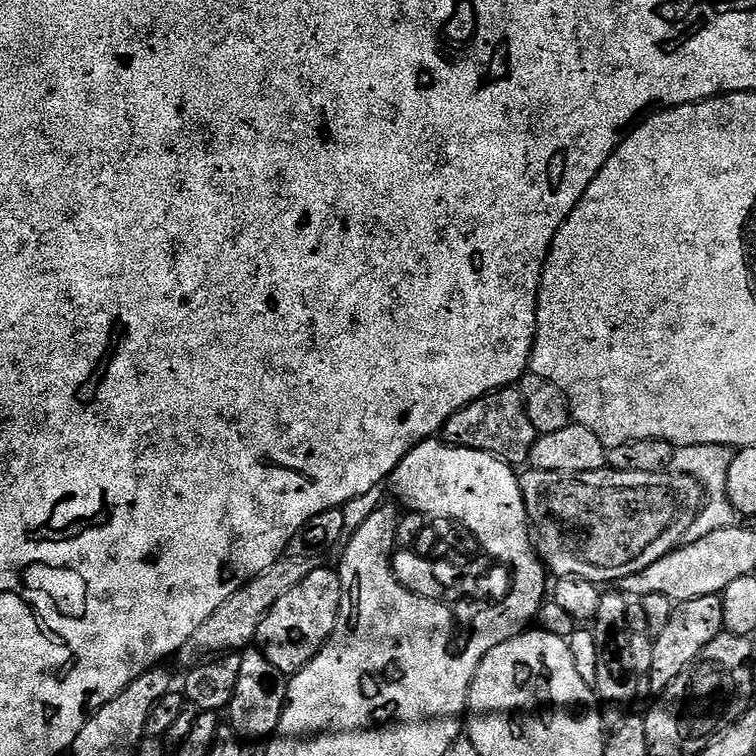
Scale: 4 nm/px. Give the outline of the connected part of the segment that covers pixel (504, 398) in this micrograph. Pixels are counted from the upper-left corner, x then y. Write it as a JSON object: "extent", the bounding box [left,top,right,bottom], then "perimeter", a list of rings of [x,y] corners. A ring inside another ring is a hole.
{"extent":[442,387,537,466],"perimeter":[[[515,387],[500,388],[497,392],[488,392],[482,398],[470,402],[452,415],[442,429],[445,444],[454,448],[489,452],[491,456],[513,466],[520,466],[523,460],[525,463],[531,457],[537,435],[534,422],[530,422],[530,414],[526,414],[524,400]]]}

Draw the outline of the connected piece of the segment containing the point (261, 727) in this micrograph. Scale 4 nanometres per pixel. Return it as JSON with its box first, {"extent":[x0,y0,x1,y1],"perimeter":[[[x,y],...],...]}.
{"extent":[226,646,289,741],"perimeter":[[[249,646],[239,653],[242,658],[242,667],[238,670],[238,686],[234,689],[234,698],[226,709],[226,720],[236,735],[245,741],[267,741],[276,736],[276,727],[284,708],[288,704],[289,677],[270,658],[261,654],[259,647]]]}

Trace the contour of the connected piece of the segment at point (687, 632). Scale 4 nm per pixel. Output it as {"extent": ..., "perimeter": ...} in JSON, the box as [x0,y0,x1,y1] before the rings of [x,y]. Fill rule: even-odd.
{"extent":[647,596,724,694],"perimeter":[[[703,596],[693,600],[681,600],[673,607],[670,622],[662,631],[655,633],[652,645],[654,646],[654,662],[648,672],[647,679],[652,680],[653,693],[659,694],[682,674],[698,658],[698,654],[714,638],[718,638],[724,631],[722,618],[722,602],[719,596]]]}

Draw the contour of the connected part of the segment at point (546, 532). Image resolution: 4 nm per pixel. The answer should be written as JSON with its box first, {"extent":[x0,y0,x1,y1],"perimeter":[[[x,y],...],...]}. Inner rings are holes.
{"extent":[520,468,705,586],"perimeter":[[[603,468],[597,472],[587,472],[586,474],[578,474],[571,476],[570,474],[558,474],[557,472],[547,472],[546,470],[528,470],[520,476],[520,489],[522,490],[522,498],[524,505],[528,511],[528,523],[531,531],[534,533],[534,543],[536,545],[536,555],[544,562],[545,569],[553,577],[577,576],[578,578],[586,578],[590,582],[601,586],[608,586],[613,582],[625,580],[630,574],[638,574],[646,566],[650,566],[656,561],[658,555],[665,556],[679,548],[685,543],[690,526],[694,526],[694,522],[700,516],[700,509],[705,505],[705,488],[694,477],[687,476],[685,473],[666,471],[655,472],[654,474],[630,474],[629,472],[618,472],[614,468]],[[660,540],[660,549],[655,548],[655,544]]]}

